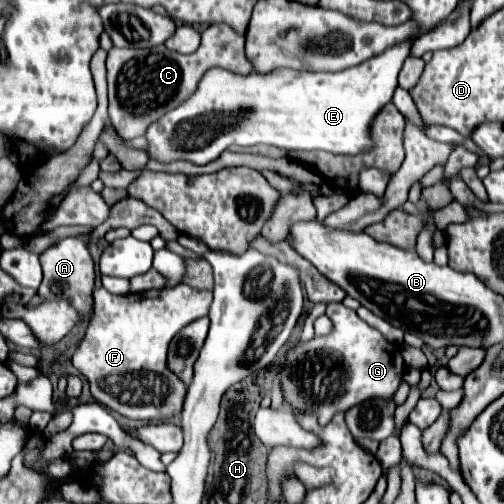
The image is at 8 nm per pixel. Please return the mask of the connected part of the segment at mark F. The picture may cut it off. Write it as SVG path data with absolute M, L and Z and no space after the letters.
M181 282L175 288L117 296L99 288L93 292L93 300L91 322L71 358L73 366L87 376L93 398L105 408L145 424L179 416L187 386L169 368L167 350L179 330L207 316L211 290L197 290Z

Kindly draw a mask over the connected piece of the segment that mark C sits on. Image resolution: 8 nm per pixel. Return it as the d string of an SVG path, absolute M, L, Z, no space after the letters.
M211 24L201 34L201 46L193 54L177 54L165 46L137 50L111 48L107 56L109 84L109 118L115 132L123 140L145 136L149 124L157 122L165 112L183 104L195 90L203 74L211 68L225 68L235 74L251 74L243 52L245 36L229 24Z

